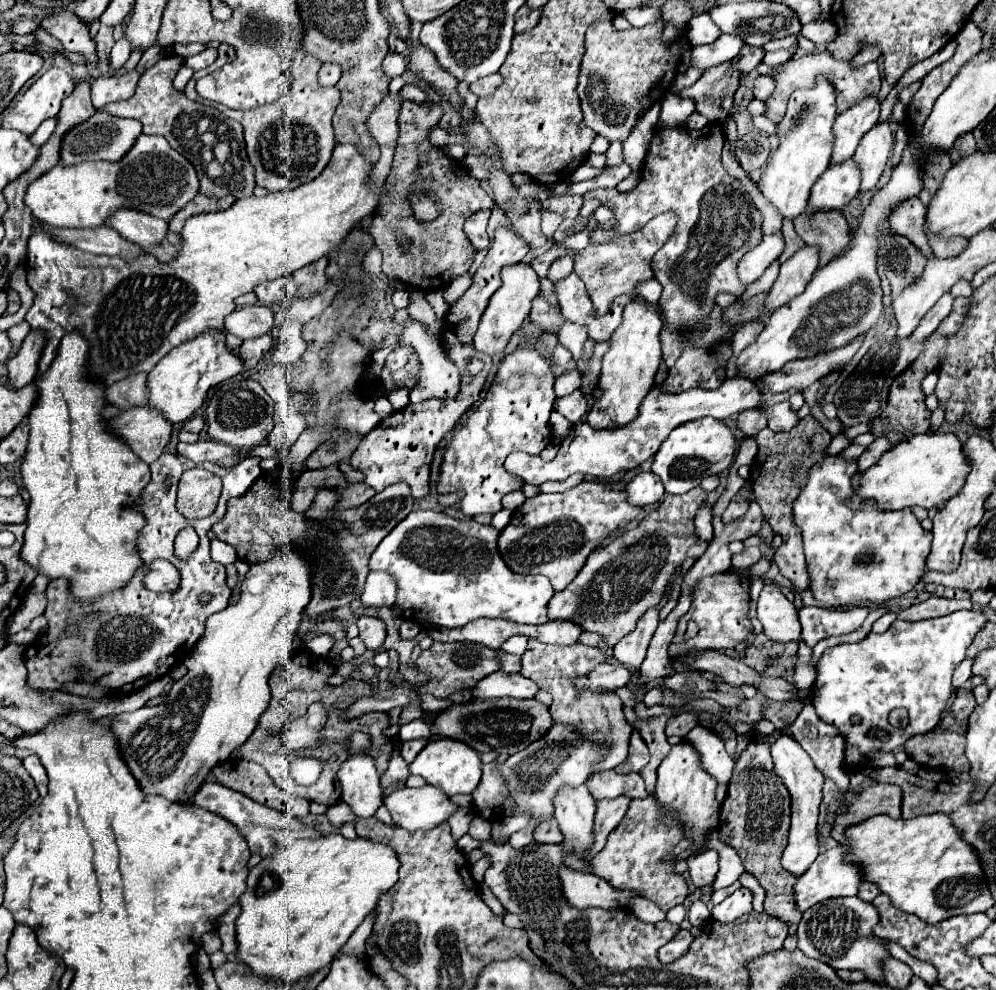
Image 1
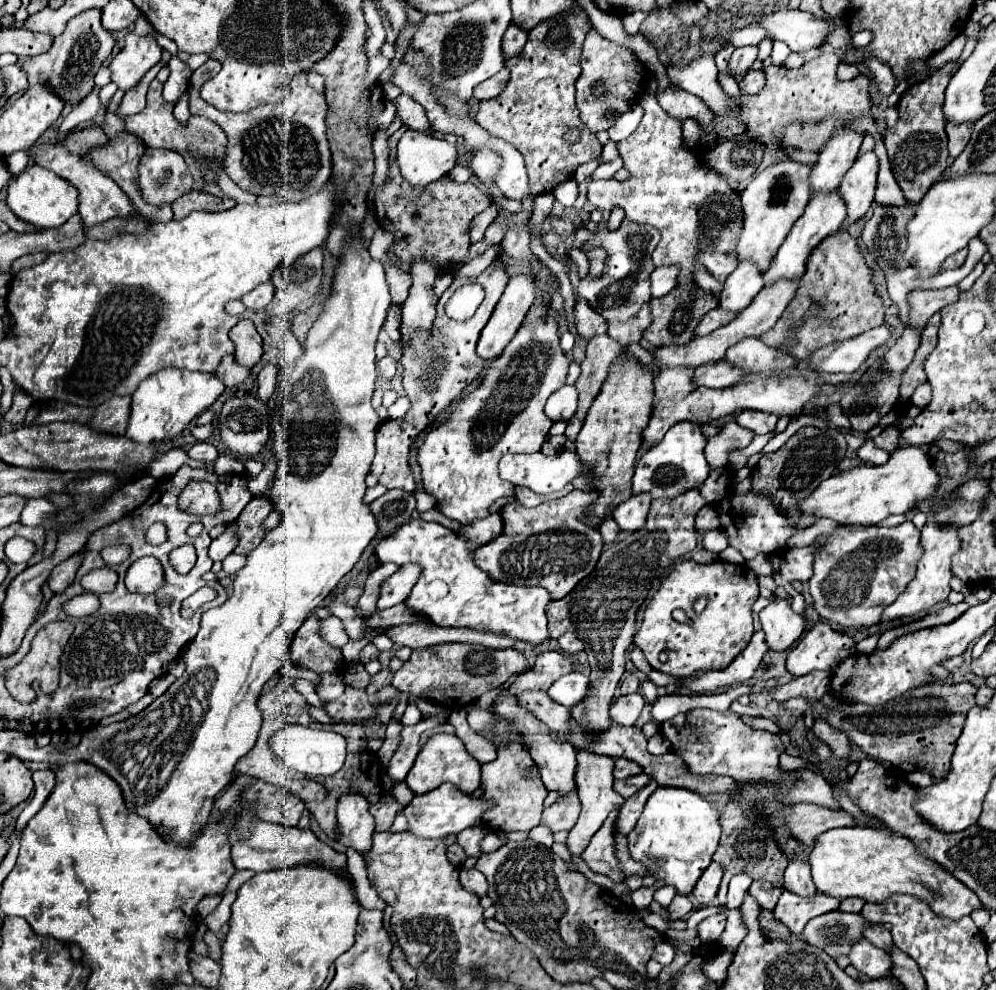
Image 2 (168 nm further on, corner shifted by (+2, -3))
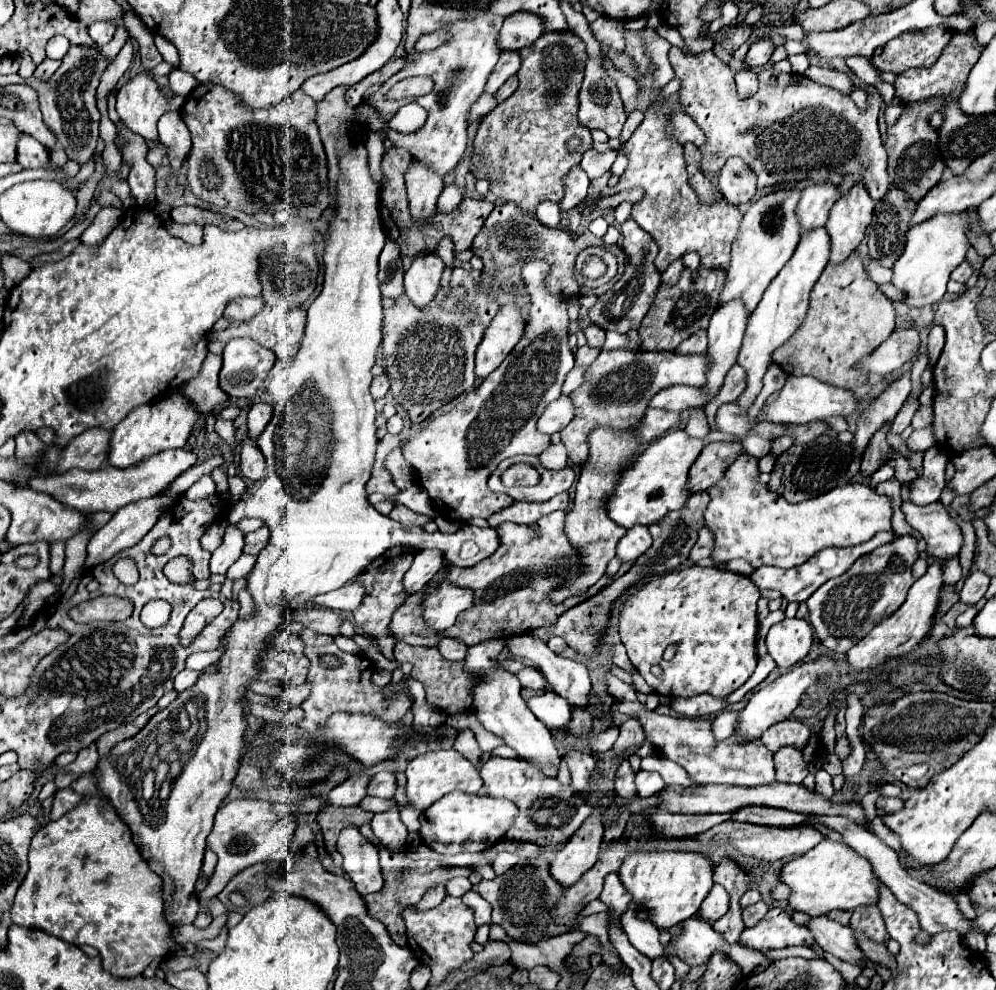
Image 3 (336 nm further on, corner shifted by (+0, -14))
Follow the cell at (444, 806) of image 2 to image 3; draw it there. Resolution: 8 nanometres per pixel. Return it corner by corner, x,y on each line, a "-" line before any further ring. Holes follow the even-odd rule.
451,792
421,814
421,838
439,854
481,852
505,838
515,816
517,806
511,800

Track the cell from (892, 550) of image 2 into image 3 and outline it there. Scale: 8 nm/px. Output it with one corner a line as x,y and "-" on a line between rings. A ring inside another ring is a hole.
901,536
893,542
879,546
867,556
861,556
845,574
827,580
807,600
809,622
821,644
833,652
845,654
853,648
877,622
889,618
897,610
915,582
911,566
917,560
917,540
913,536

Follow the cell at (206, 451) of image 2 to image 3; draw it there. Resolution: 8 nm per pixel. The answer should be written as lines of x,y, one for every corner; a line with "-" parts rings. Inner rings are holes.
211,476
199,478
199,480
185,492
187,498
209,498
209,496
213,496
213,494
217,494
217,492
215,492
215,482
211,480

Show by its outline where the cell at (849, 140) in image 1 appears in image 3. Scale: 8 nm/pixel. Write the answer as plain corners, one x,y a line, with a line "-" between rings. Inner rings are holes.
831,182
807,186
801,192
801,200
797,204
797,218
801,222
801,232
811,232
815,228
825,226
831,206
839,200
839,190

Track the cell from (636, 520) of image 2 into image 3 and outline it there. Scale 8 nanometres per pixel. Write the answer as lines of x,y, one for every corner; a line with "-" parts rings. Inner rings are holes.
633,526
631,530
627,530
627,534
619,540
617,544
617,558
619,562
635,562
637,556
645,554
645,550
649,550
651,546
651,534
645,526

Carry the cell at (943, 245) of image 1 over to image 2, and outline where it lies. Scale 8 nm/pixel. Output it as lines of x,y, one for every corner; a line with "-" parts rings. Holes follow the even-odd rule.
967,249
957,251
955,255
951,255
949,259
943,261
943,269
957,269
957,267
961,267
963,261
965,261
965,257
967,257

